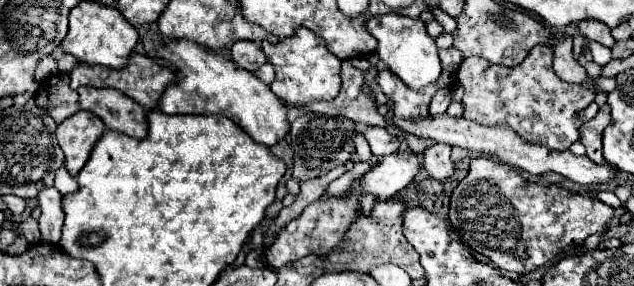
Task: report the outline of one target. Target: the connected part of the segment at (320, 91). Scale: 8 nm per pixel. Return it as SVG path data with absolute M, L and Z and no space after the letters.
M299 27L295 37L283 39L277 45L263 41L261 49L267 55L267 61L275 67L271 91L281 101L291 105L307 105L313 101L329 101L338 95L341 89L341 61L327 49L325 41L309 29Z

